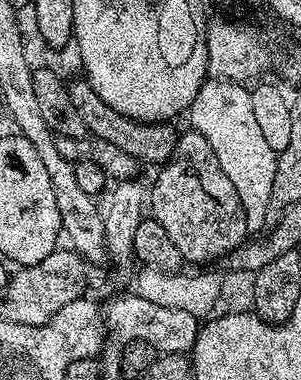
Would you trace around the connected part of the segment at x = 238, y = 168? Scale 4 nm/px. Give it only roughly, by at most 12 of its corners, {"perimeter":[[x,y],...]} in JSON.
{"perimeter":[[212,78],[191,129],[230,176],[249,231],[268,218],[278,154],[252,90]]}

